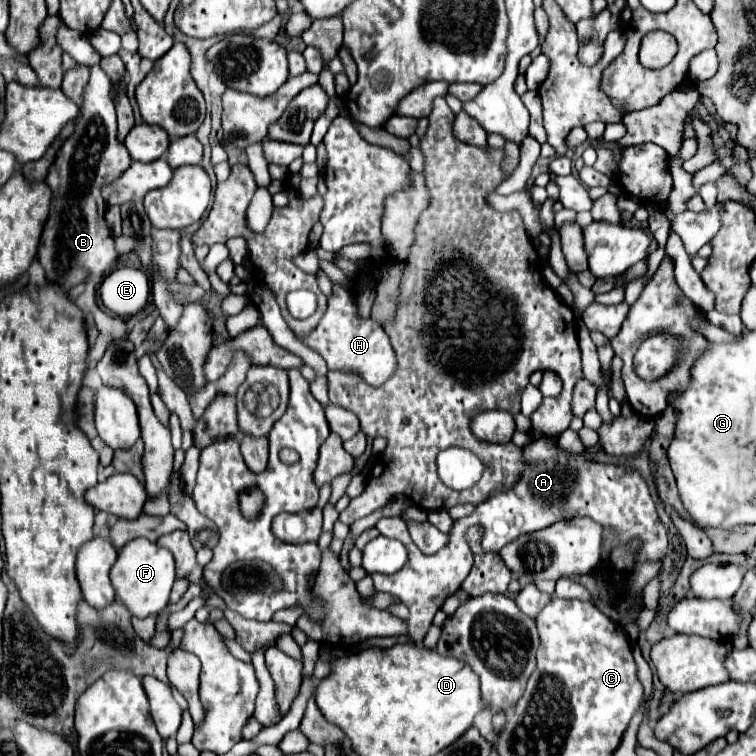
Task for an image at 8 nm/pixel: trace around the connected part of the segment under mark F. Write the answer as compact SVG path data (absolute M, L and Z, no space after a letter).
M135 539L119 549L117 561L111 569L111 583L117 599L131 611L131 615L145 619L147 615L157 615L169 601L169 593L175 581L175 563L169 549L151 543L149 539Z

